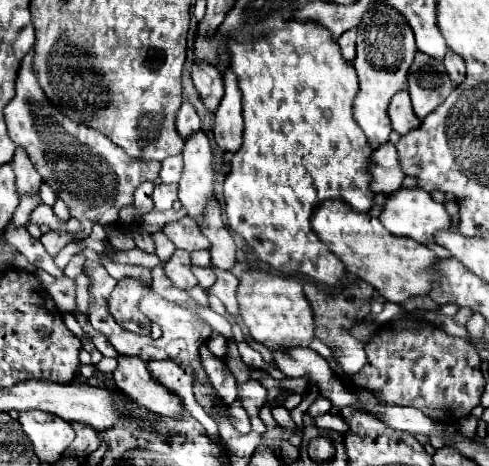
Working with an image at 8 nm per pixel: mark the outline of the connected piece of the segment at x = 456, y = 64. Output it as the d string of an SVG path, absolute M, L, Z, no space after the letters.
M449 50L443 64L445 64L445 70L447 70L449 78L453 80L453 84L461 84L463 82L463 58Z

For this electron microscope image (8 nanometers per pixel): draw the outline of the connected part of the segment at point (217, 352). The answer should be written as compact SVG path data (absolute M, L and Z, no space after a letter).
M213 330L213 338L209 338L209 350L213 352L213 356L217 356L217 358L225 358L225 354L227 354L225 336Z

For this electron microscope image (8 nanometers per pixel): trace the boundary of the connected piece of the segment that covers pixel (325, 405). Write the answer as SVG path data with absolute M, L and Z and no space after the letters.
M317 396L317 398L311 402L311 406L309 406L307 414L309 414L309 416L313 416L313 418L317 418L317 416L323 416L323 414L327 414L331 408L333 408L333 404L331 404L327 398L323 398L323 396Z

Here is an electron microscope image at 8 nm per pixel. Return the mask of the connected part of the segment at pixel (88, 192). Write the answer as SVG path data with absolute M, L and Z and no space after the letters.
M29 52L21 64L17 76L17 96L5 108L5 122L11 140L27 152L43 182L67 204L73 218L81 222L81 240L91 234L93 224L119 224L119 212L133 204L133 192L143 182L159 178L161 162L135 160L127 156L119 146L111 144L107 136L95 132L89 126L75 124L45 98L33 72L33 52Z

